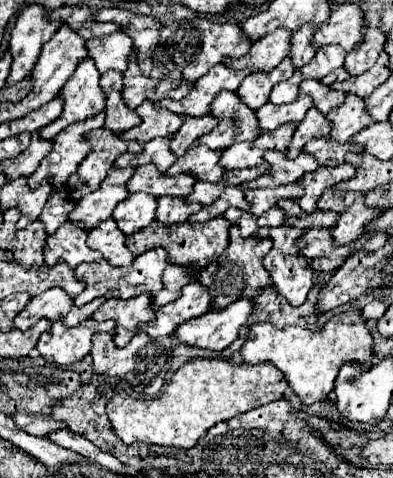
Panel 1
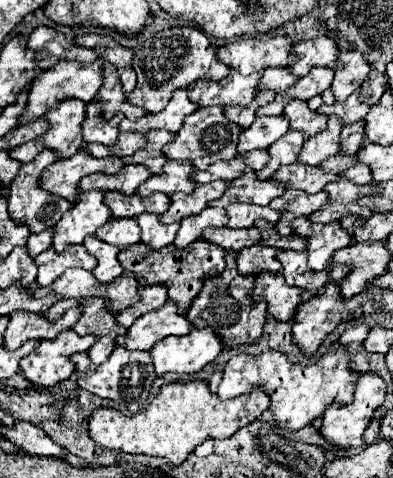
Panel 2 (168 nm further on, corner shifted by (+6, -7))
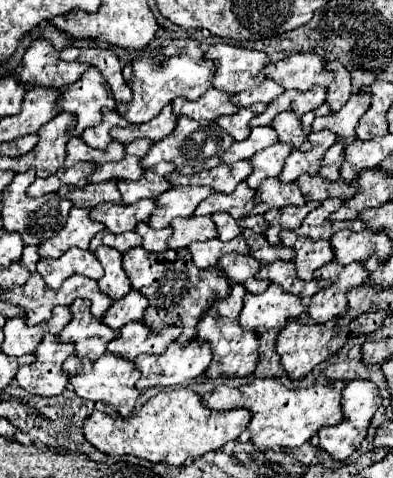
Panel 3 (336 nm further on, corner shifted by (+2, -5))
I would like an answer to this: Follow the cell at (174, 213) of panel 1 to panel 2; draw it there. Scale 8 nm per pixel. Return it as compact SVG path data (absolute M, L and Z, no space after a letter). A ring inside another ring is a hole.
M144 212L138 218L138 224L142 228L142 242L150 248L164 248L174 242L174 236L180 228L178 222L174 224L162 224L160 216L154 216L152 212Z

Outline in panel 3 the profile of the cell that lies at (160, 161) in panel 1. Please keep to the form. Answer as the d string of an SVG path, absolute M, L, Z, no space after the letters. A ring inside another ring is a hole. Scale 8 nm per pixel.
M108 180L102 184L88 184L84 188L72 188L72 190L70 190L70 186L62 186L58 190L58 196L70 200L72 206L76 206L76 208L94 208L104 202L120 204L116 180Z

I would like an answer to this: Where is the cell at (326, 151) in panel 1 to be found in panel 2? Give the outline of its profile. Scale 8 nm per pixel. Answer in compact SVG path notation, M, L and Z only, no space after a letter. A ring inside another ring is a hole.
M288 164L276 170L276 174L272 176L278 182L288 182L290 188L296 190L304 190L304 192L318 192L322 190L330 180L338 180L336 172L322 172L322 168L314 166L310 168L308 164Z

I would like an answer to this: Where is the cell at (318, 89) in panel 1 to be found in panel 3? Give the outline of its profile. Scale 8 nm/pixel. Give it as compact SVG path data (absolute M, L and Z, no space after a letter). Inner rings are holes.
M282 112L272 120L272 128L278 134L280 142L290 144L294 150L298 150L308 138L304 136L302 128L300 128L300 118L292 112Z

